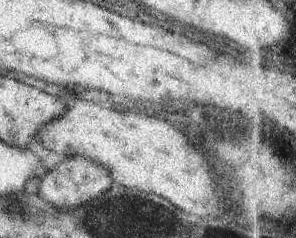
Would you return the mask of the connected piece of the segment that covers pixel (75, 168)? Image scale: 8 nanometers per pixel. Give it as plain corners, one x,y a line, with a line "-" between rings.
73,155
58,163
53,170
48,170
41,177
38,193
48,204
70,209
83,203
86,204
87,201
92,201
99,195
109,192
112,189
111,186
113,186
113,180
109,178
109,172
101,164
97,164
97,162
93,162
92,158
83,155

